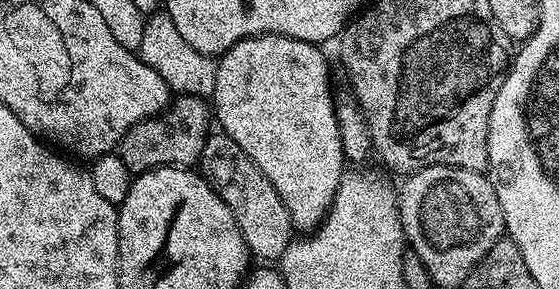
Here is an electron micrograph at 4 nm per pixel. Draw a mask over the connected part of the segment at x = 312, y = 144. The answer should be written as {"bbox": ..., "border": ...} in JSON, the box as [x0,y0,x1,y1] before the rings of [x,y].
{"bbox":[213,34,345,232],"border":[[[260,34],[257,38],[246,38],[233,44],[233,48],[229,48],[221,55],[215,68],[216,86],[213,95],[213,118],[218,129],[229,135],[239,145],[241,152],[245,152],[245,156],[249,156],[249,160],[253,160],[253,164],[257,164],[257,168],[261,168],[261,172],[269,180],[269,184],[273,184],[273,188],[277,188],[277,196],[281,196],[281,200],[291,217],[291,225],[299,232],[310,232],[323,221],[327,209],[331,206],[331,201],[335,198],[339,181],[343,179],[345,173],[343,145],[339,135],[337,98],[331,95],[331,70],[327,67],[327,58],[319,50],[322,49],[313,42],[286,38],[283,34]]]}

